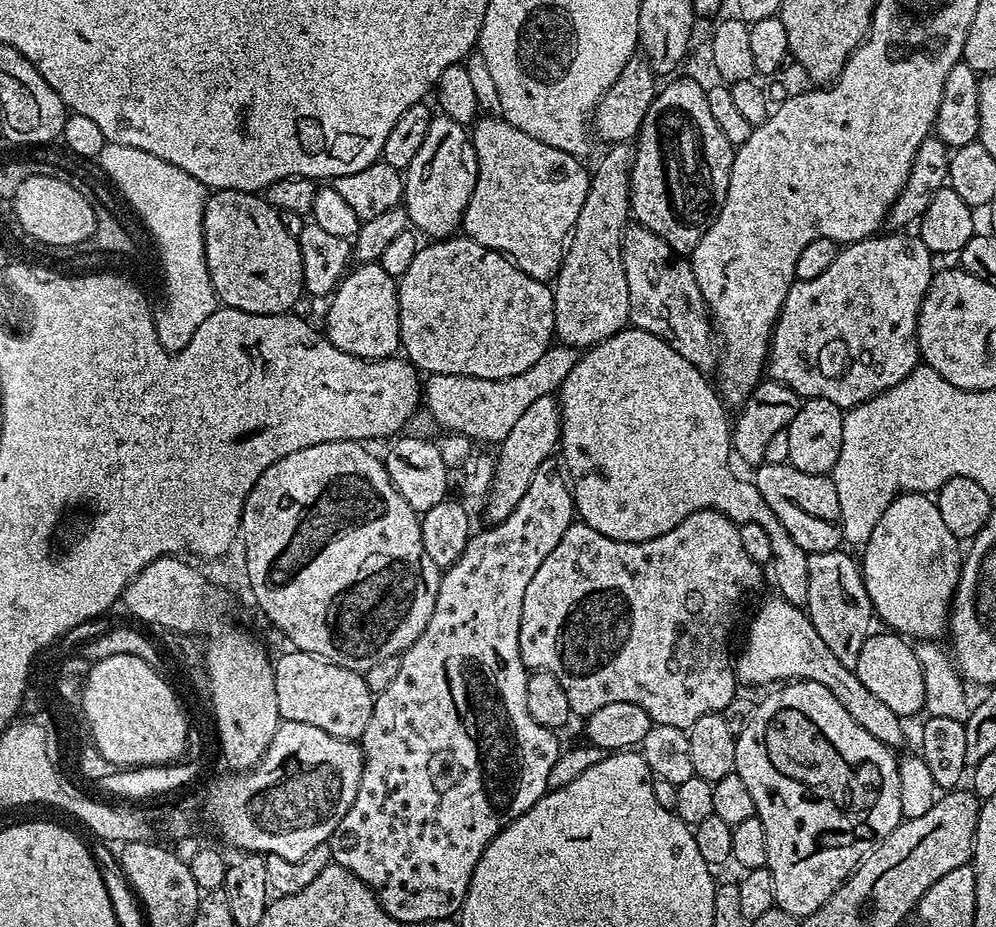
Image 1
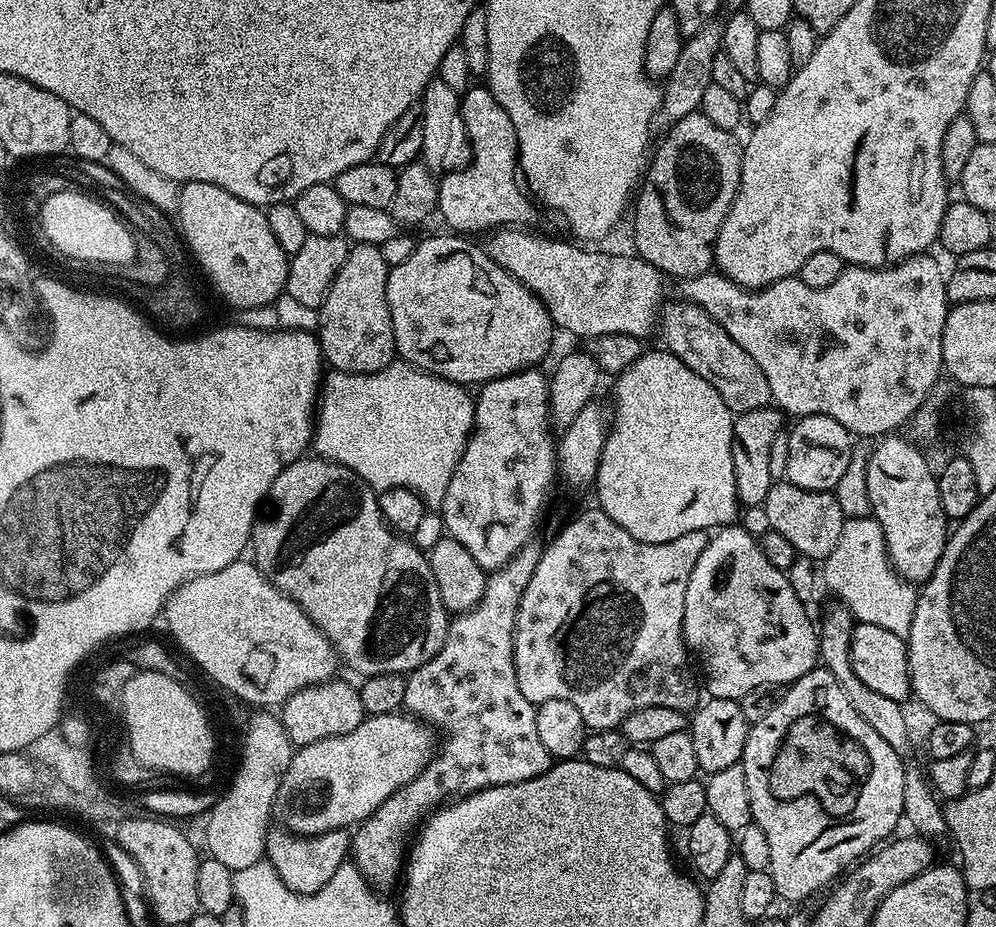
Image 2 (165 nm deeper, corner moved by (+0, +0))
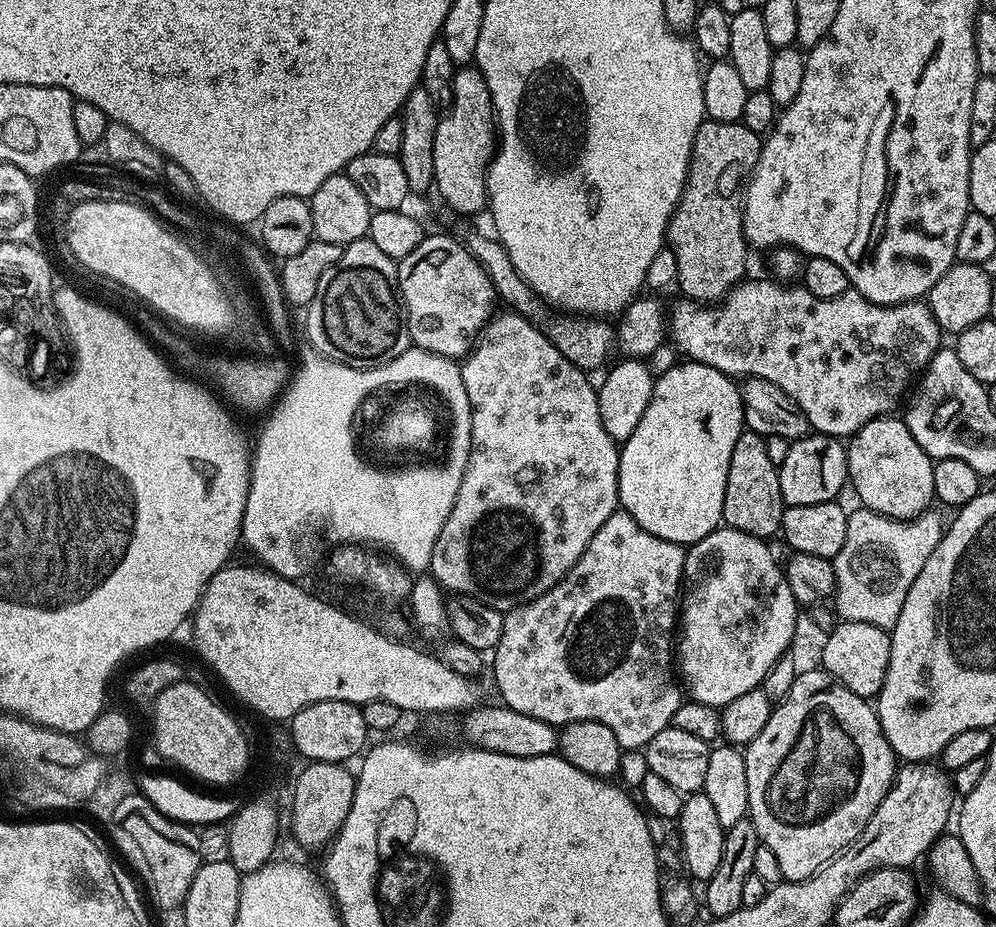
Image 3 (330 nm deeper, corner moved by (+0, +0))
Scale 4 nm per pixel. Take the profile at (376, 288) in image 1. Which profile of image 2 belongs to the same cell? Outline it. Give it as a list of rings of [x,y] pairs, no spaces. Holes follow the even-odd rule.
[[[358,244],[348,249],[346,262],[326,294],[326,302],[318,310],[318,339],[323,359],[332,363],[338,372],[377,372],[397,359],[394,342],[394,326],[390,322],[390,306],[386,302],[386,282],[390,265],[382,258],[379,247],[374,244]]]

